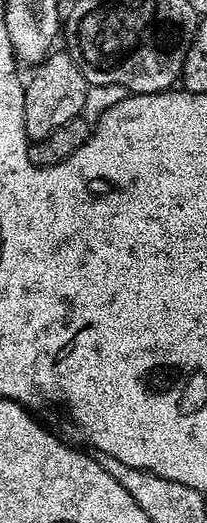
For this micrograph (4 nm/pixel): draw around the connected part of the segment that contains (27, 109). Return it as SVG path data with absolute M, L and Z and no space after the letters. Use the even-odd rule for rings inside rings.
M51 53L50 57L35 69L38 71L31 76L30 83L25 83L20 121L27 139L46 138L52 132L56 132L60 124L68 124L68 120L79 117L84 108L84 96L88 85L86 77L71 60L69 53L58 53Z

